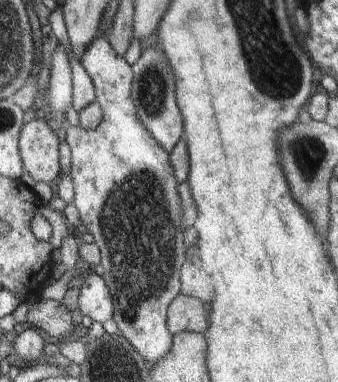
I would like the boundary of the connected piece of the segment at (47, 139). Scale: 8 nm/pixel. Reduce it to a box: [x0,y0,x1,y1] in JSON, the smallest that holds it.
[19,116,60,184]

